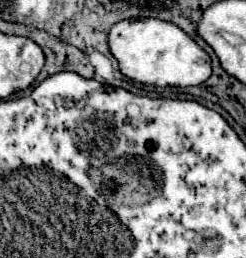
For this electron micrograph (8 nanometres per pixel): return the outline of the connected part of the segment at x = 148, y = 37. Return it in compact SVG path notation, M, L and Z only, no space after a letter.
M125 19L111 27L109 49L125 77L145 85L201 85L211 77L211 57L183 29L161 19Z

